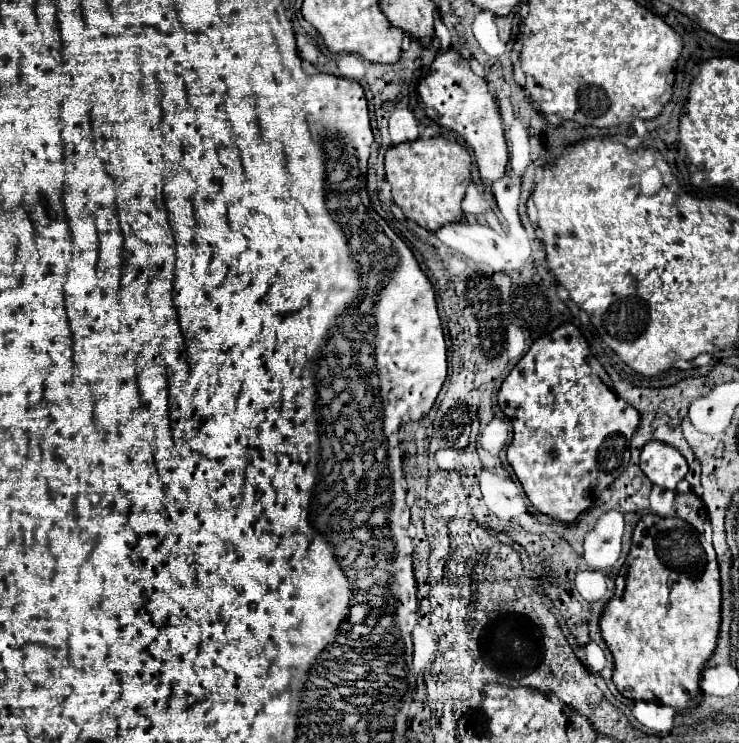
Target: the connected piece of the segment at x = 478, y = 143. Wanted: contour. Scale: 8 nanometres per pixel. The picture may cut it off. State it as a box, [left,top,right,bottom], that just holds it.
[418,49,508,187]

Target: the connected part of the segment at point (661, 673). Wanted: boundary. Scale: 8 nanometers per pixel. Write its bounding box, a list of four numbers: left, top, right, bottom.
[600,515,720,711]

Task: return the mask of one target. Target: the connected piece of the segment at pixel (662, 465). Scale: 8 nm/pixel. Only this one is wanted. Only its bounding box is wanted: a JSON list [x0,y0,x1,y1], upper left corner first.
[640,441,688,489]

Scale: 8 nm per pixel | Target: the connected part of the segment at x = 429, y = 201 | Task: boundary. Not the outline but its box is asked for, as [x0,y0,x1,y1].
[384,137,472,231]

